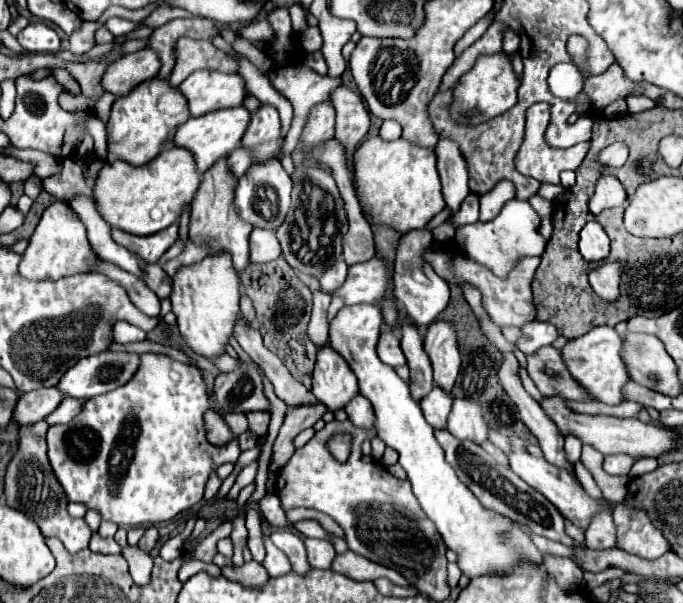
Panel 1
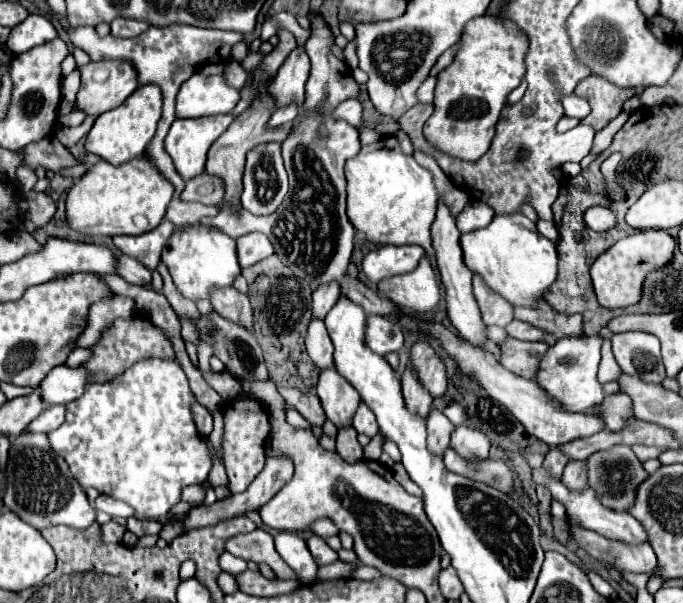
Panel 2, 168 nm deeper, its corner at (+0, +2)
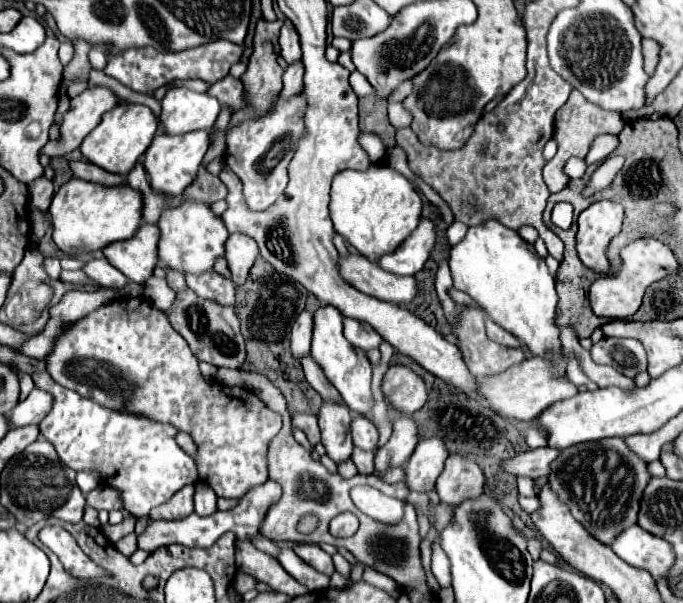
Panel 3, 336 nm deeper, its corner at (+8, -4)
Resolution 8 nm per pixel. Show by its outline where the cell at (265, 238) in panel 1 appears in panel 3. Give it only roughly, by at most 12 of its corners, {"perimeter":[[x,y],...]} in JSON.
{"perimeter":[[245,234],[225,242],[231,280],[241,286],[257,260],[257,242]]}

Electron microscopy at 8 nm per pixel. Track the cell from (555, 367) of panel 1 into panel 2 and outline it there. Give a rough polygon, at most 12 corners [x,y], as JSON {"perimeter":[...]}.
{"perimeter":[[507,336],[501,364],[521,378],[533,380],[549,346]]}

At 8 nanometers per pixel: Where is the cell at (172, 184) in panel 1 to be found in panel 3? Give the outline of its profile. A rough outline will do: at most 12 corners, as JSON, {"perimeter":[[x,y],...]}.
{"perimeter":[[71,178],[49,212],[67,254],[135,236],[143,196]]}

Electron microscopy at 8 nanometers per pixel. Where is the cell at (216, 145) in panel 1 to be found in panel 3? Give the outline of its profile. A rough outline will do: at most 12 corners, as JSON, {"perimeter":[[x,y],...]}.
{"perimeter":[[207,130],[155,136],[143,166],[155,192],[181,194],[207,148]]}

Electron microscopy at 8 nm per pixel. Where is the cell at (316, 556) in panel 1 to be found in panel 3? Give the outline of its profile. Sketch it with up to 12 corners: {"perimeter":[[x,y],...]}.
{"perimeter":[[297,544],[295,554],[331,576],[333,560],[317,544]]}

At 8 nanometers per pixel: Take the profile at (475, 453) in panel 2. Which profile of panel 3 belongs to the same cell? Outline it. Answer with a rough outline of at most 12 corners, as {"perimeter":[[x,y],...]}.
{"perimeter":[[451,454],[437,478],[443,504],[483,494],[477,462]]}

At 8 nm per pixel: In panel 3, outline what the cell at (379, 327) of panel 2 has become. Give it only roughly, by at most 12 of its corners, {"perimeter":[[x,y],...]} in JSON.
{"perimeter":[[345,318],[345,338],[363,352],[383,338],[369,324]]}

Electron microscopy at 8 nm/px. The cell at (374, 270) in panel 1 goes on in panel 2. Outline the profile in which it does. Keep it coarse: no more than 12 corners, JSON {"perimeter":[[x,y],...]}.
{"perimeter":[[381,246],[363,258],[371,284],[413,272],[425,250]]}

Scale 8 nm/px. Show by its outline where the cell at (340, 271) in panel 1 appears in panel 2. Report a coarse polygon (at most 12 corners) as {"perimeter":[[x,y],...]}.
{"perimeter":[[337,284],[313,292],[313,318],[325,318],[339,298]]}

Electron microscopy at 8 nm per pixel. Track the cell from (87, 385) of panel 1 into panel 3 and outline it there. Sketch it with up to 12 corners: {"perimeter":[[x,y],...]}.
{"perimeter":[[41,388],[11,410],[13,428],[39,424],[53,406]]}

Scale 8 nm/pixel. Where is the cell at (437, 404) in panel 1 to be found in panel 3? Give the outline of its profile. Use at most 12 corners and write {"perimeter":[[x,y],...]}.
{"perimeter":[[421,438],[405,468],[409,490],[431,490],[449,452]]}

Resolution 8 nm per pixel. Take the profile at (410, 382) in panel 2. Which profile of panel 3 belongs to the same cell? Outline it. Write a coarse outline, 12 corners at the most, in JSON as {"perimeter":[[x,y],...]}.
{"perimeter":[[397,412],[391,440],[375,452],[375,468],[401,466],[419,434],[407,414]]}

